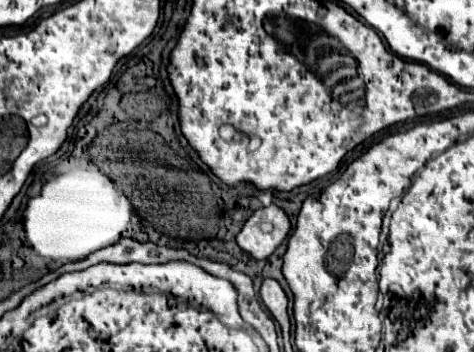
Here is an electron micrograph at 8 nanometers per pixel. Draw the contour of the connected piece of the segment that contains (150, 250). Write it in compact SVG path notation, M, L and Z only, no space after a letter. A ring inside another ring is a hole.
M120 239L116 245L110 245L106 249L100 249L96 253L90 253L86 259L76 261L76 263L66 263L60 269L44 275L36 285L46 285L54 279L58 279L62 273L68 271L82 271L98 263L142 263L142 265L154 265L154 263L168 263L168 261L188 261L198 267L202 267L206 273L220 277L220 263L210 261L210 259L198 259L192 257L186 249L170 249L170 247L160 247L156 243L138 243L134 239Z

